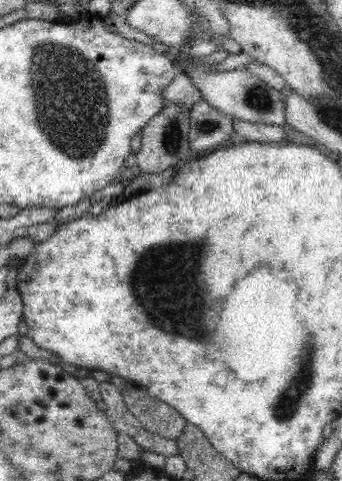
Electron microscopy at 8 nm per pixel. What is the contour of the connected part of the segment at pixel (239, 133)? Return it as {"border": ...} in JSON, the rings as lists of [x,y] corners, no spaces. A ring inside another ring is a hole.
{"border":[[[234,120],[232,125],[233,135],[229,143],[260,141],[262,143],[284,143],[287,141],[286,133],[282,126],[271,124],[249,124],[246,121]]]}

